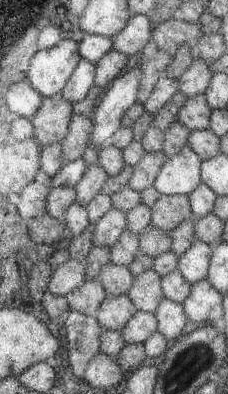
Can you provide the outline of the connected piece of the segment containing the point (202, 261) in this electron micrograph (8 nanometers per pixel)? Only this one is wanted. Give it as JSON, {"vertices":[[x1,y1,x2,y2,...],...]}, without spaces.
{"vertices":[[194,240,192,246,188,250,184,250,184,254,177,257,175,270,180,273,184,280,194,284,205,278,211,252,212,249,208,244]]}

